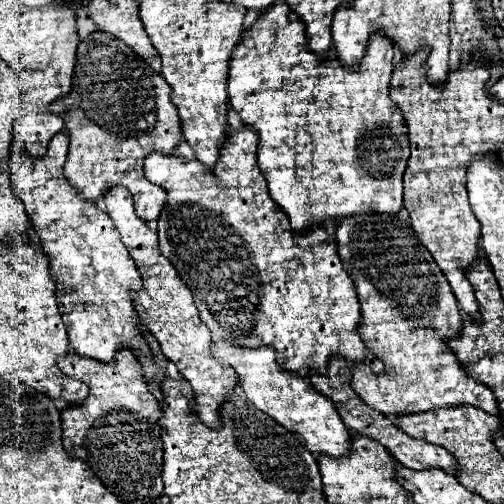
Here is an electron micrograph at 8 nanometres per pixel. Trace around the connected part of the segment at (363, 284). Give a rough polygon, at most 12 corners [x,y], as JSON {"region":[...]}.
{"region":[[409,222],[337,226],[361,336],[385,374],[351,388],[383,416],[475,406],[449,340],[463,316]]}

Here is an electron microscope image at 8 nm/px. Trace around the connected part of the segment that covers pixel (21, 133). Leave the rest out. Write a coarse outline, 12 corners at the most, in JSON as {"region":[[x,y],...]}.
{"region":[[25,112],[15,124],[27,154],[45,154],[63,120],[51,112]]}

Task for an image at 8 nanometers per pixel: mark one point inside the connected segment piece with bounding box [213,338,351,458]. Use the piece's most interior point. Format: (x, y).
(295, 404)

